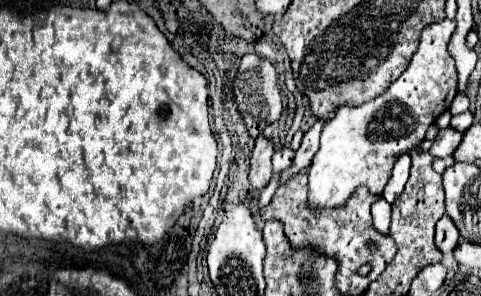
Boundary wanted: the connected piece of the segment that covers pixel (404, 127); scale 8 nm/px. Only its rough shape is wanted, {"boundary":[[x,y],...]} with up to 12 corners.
{"boundary":[[455,21],[425,27],[383,95],[343,105],[309,167],[309,203],[383,193],[457,95]]}

